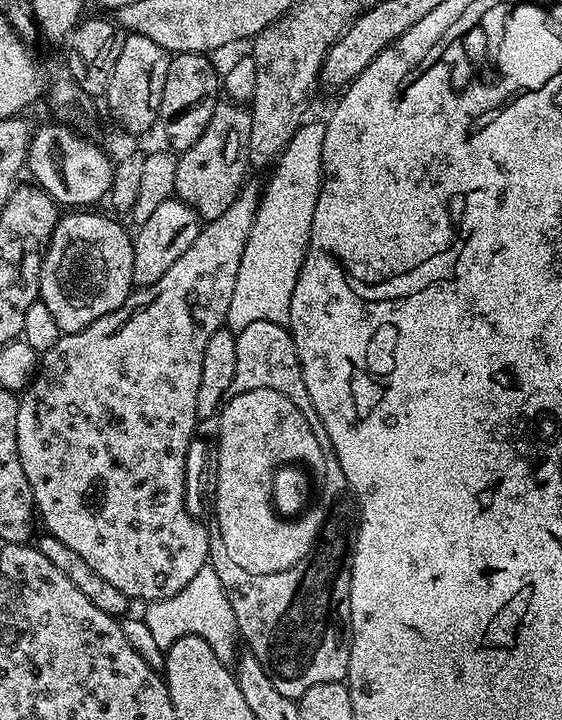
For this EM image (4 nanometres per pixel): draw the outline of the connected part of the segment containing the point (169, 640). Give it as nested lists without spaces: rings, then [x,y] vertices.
[[[211,563],[204,564],[178,594],[174,594],[165,600],[154,600],[147,605],[142,612],[142,618],[146,626],[150,626],[150,635],[158,646],[167,650],[178,638],[197,636],[202,638],[218,654],[223,664],[231,665],[237,659],[236,644],[238,645],[238,633],[234,610],[230,606],[230,598],[226,598],[226,590],[218,578],[218,574],[212,568]]]

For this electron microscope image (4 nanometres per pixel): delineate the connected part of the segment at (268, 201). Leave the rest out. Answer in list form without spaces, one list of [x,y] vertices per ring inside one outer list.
[[[323,119],[310,120],[301,123],[294,138],[290,138],[287,146],[280,151],[271,169],[272,177],[260,193],[260,208],[238,266],[234,298],[230,298],[226,324],[233,333],[246,330],[250,322],[288,323],[290,298],[302,270],[310,226],[314,222],[314,206],[324,183],[322,146],[326,138],[326,124]]]

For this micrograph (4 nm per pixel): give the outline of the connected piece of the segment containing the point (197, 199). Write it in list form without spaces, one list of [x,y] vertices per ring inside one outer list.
[[[217,103],[210,114],[206,130],[202,130],[202,138],[198,138],[198,142],[194,142],[194,146],[190,146],[185,152],[179,153],[175,161],[177,173],[174,174],[174,196],[192,207],[200,215],[201,221],[217,220],[230,206],[230,202],[234,202],[249,179],[251,121],[252,113],[243,103]]]

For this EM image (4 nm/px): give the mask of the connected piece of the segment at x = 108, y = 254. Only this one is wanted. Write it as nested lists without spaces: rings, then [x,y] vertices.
[[[72,210],[61,215],[54,234],[44,251],[44,261],[40,271],[40,301],[54,314],[54,322],[58,322],[61,333],[77,332],[89,328],[95,320],[110,314],[128,301],[133,291],[132,253],[133,237],[116,220],[108,216],[99,216],[96,210]]]

